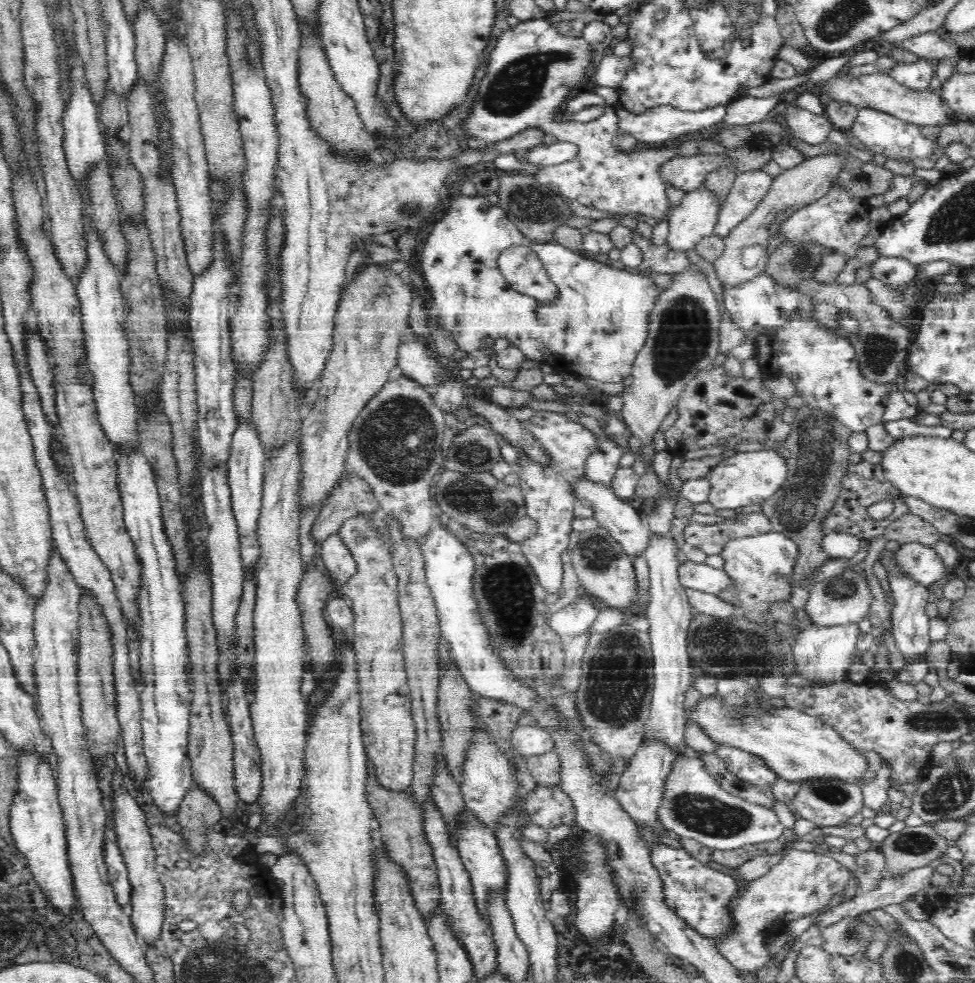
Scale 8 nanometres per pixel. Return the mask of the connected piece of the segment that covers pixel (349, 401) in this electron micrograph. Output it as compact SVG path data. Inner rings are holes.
M360 263L354 273L341 286L338 304L334 313L334 330L332 330L332 348L326 358L323 371L318 380L319 395L315 410L305 415L297 447L299 450L299 470L296 500L299 518L302 519L310 510L321 510L330 494L337 487L341 477L346 472L345 458L348 448L349 431L358 413L362 411L369 401L379 394L388 384L388 375L396 366L398 358L398 344L402 335L408 330L408 314L414 287L407 280L392 271L384 263Z

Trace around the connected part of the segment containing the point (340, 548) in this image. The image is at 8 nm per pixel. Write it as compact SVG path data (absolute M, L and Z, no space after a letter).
M340 531L331 532L319 544L319 556L324 561L326 569L335 581L341 585L355 571L355 560Z

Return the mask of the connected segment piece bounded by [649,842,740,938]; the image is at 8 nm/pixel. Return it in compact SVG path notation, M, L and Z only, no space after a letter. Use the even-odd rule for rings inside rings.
M654 842L649 846L651 862L662 876L668 907L686 919L702 936L712 938L727 929L729 916L726 905L740 890L740 885L731 874L703 866L686 850L672 848L668 844Z

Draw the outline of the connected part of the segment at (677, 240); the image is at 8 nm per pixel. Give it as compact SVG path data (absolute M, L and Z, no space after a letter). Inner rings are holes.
M706 181L693 191L687 192L673 206L668 218L668 245L674 250L688 251L701 238L712 235L722 208L720 191L714 191Z

